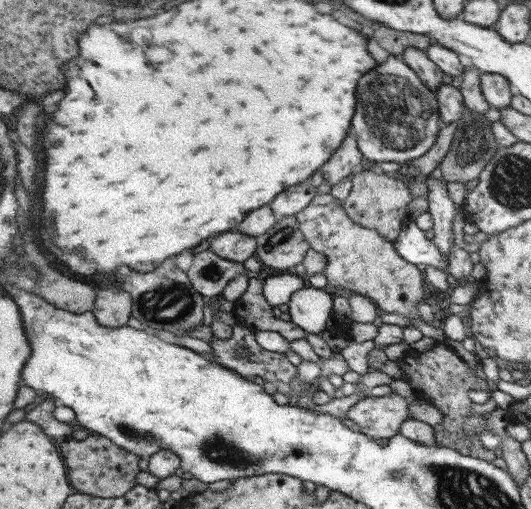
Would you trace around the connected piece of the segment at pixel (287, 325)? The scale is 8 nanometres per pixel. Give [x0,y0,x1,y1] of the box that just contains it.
[232,277,304,341]

